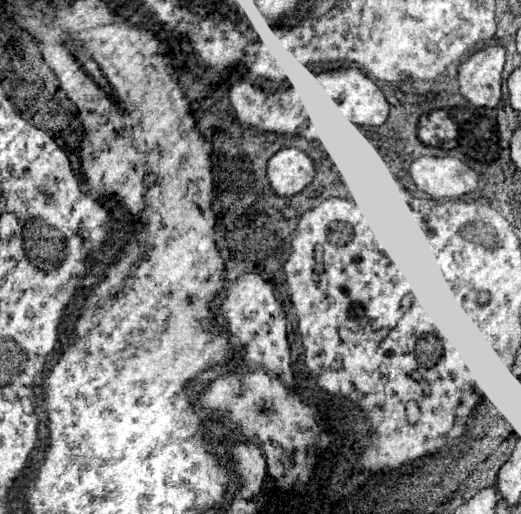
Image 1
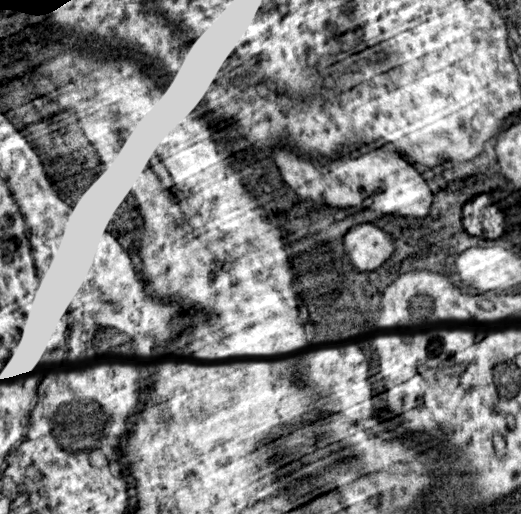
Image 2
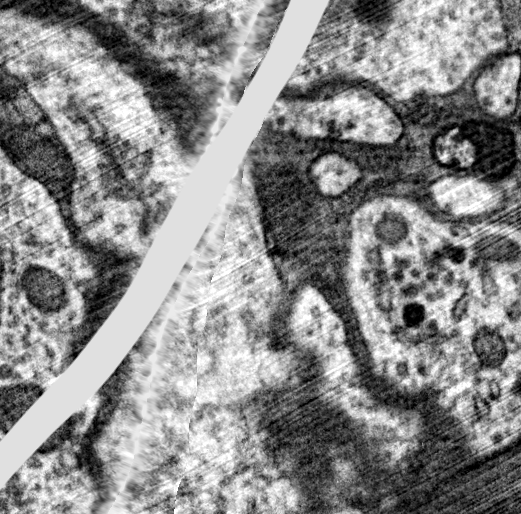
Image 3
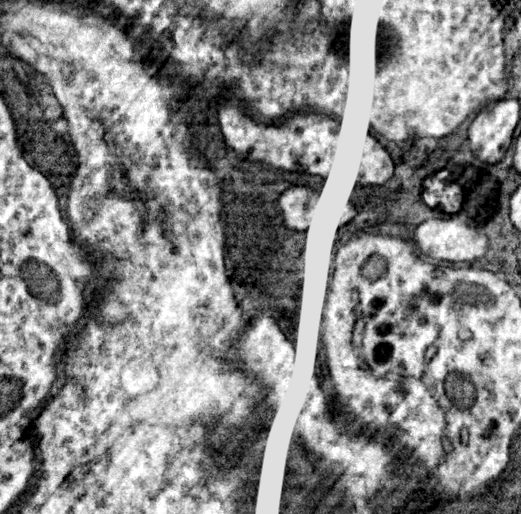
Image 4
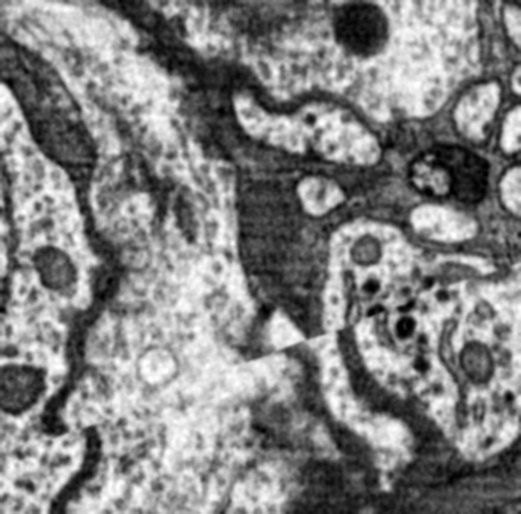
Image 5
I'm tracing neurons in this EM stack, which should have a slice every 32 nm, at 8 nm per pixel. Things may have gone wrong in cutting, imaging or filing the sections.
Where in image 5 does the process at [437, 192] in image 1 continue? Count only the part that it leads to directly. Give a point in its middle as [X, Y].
[436, 222]

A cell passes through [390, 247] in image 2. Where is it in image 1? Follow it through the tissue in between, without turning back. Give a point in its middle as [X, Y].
[291, 172]

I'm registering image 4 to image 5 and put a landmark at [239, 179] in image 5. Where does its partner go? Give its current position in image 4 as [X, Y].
[224, 191]

